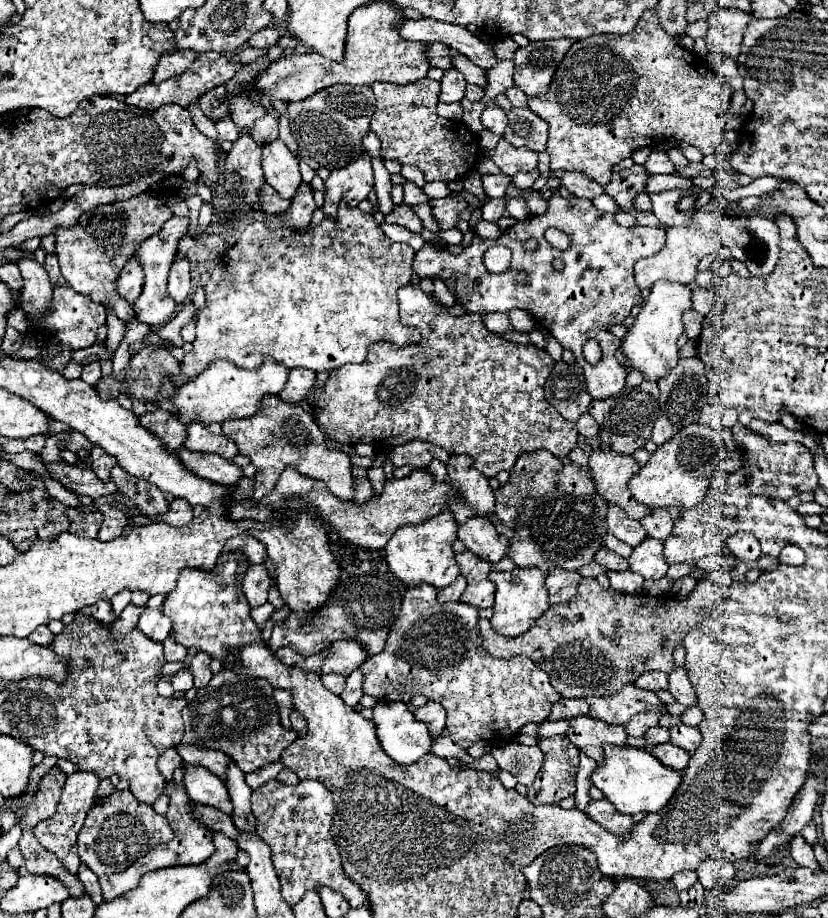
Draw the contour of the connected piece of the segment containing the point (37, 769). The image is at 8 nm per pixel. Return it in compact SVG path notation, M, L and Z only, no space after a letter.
M55 756L45 757L41 763L36 765L31 771L29 777L29 786L27 788L27 794L29 796L33 796L33 794L39 788L39 782L41 778L53 767L57 764L58 758Z

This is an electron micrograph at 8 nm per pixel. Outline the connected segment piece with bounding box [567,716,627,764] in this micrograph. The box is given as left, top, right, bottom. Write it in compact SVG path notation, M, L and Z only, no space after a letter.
M579 716L579 718L569 718L571 728L567 730L567 738L577 744L587 756L597 760L597 764L603 764L603 744L615 744L615 746L625 746L627 742L627 732L625 726L615 726L607 722L593 720L589 716Z

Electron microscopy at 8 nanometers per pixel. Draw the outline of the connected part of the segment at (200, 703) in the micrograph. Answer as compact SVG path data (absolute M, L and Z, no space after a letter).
M223 668L219 674L211 678L211 682L197 690L197 696L187 702L183 708L185 736L181 746L193 744L193 736L199 746L221 750L233 758L233 762L247 774L263 768L265 764L277 762L281 758L281 750L285 750L297 734L293 730L285 730L279 722L277 706L269 706L261 702L275 702L273 688L267 680L251 678L251 676L235 676Z

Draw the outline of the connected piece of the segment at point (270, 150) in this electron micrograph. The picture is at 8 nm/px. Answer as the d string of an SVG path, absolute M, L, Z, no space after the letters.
M277 138L263 146L263 160L261 160L267 184L271 184L283 198L293 198L299 184L299 160L291 150Z

